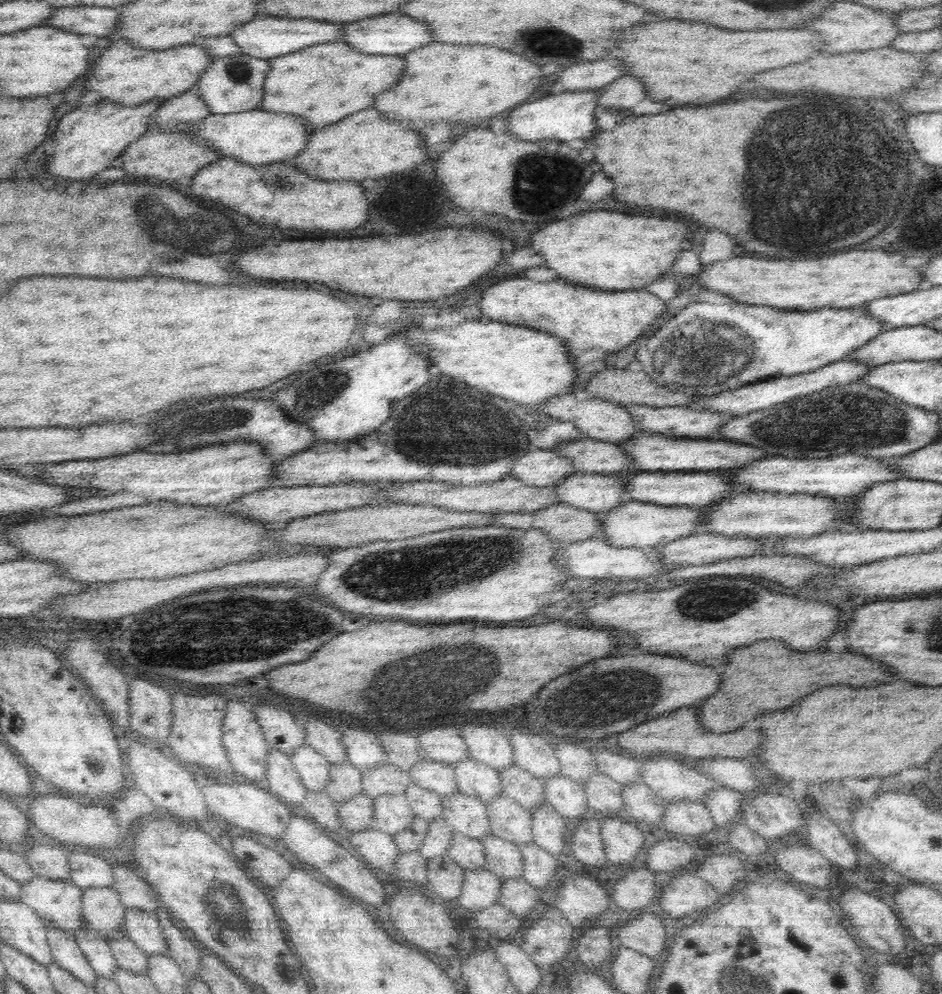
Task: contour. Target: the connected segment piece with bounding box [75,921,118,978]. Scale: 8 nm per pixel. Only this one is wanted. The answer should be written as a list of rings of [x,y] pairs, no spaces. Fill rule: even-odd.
[[[84,921],[80,931],[75,932],[75,939],[93,968],[95,975],[112,977],[115,968],[118,966],[108,943],[100,937],[100,933],[90,928],[87,922]]]

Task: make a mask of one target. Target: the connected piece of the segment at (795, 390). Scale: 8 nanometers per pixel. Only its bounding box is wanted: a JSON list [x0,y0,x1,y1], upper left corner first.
[690,359,871,416]

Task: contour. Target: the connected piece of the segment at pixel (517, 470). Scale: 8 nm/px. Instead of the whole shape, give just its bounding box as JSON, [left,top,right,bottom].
[505,448,575,486]

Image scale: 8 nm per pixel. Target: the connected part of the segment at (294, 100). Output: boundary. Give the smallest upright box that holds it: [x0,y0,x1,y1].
[260,41,404,128]

